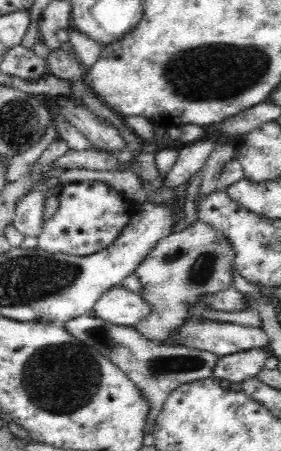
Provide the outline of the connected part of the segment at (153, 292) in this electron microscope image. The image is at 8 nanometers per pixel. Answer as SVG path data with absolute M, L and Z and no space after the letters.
M197 220L185 230L167 236L137 268L136 274L143 285L142 297L152 306L152 311L134 327L149 341L163 343L168 337L175 337L179 326L189 318L194 318L189 315L187 308L195 304L203 306L199 296L215 294L235 286L235 260L233 247L227 237L205 222Z

